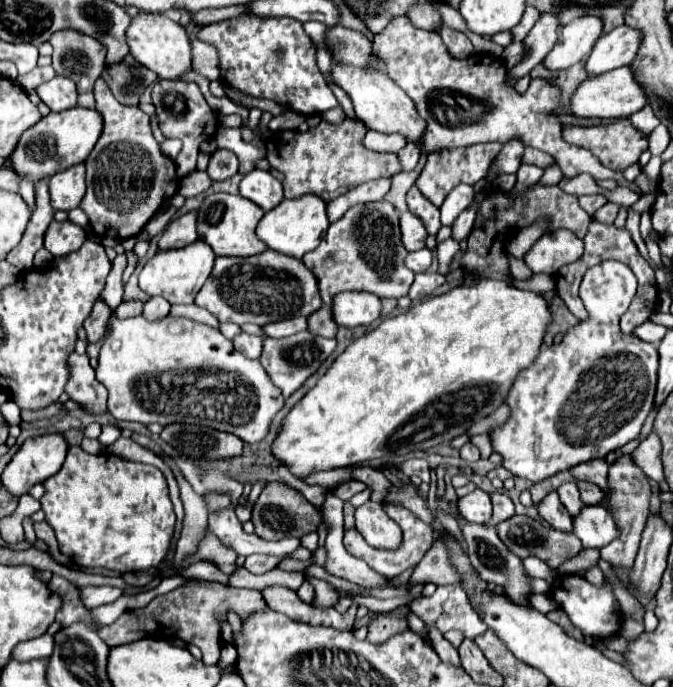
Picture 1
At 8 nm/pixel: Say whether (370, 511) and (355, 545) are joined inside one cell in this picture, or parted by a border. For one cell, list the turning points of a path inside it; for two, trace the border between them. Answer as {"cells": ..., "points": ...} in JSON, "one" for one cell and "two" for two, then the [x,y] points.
{"cells":"two","points":[[355,526],[368,545],[378,549],[396,549],[402,542],[402,529],[385,512],[383,504]]}

